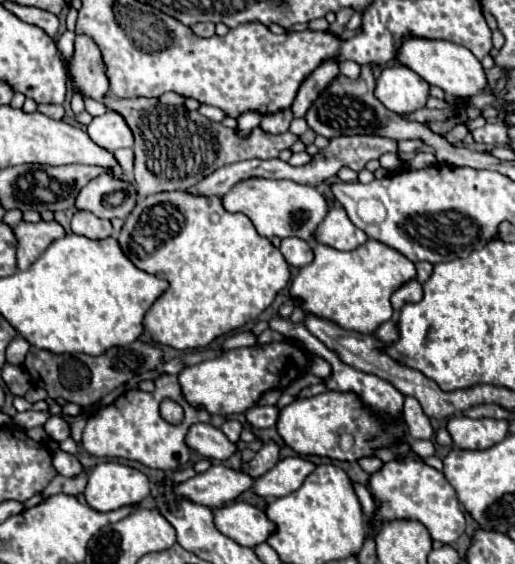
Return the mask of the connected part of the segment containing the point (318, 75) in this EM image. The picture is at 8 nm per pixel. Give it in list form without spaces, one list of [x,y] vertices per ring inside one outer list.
[[[326,60],[322,66],[318,66],[300,86],[298,94],[296,94],[296,100],[292,104],[292,112],[294,112],[294,118],[304,118],[308,108],[312,106],[312,102],[320,96],[320,92],[330,86],[336,78],[340,76],[340,70],[338,70],[338,62],[336,60]]]

